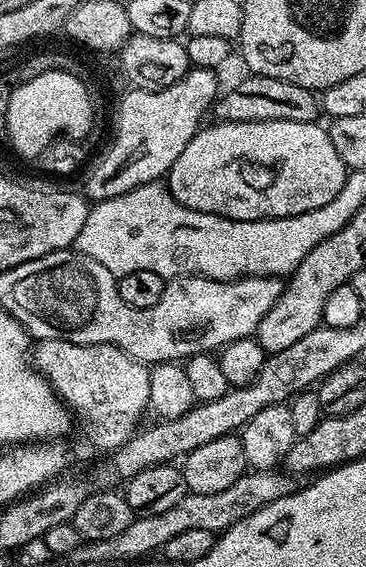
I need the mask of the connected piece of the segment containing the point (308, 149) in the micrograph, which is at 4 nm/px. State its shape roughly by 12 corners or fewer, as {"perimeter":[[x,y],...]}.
{"perimeter":[[322,123],[200,127],[167,171],[181,206],[276,220],[341,194]]}

